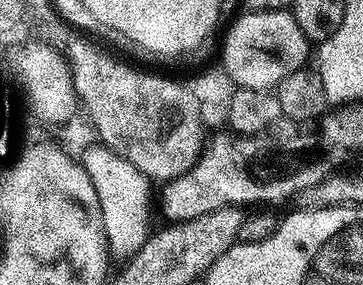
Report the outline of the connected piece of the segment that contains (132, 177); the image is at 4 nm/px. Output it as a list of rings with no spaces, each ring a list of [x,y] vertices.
[[[100,142],[93,143],[91,146],[85,147],[83,149],[82,154],[84,154],[84,157],[82,157],[82,163],[84,165],[84,169],[86,170],[86,174],[90,174],[90,182],[94,182],[94,190],[98,194],[98,202],[100,203],[100,209],[102,210],[102,222],[104,223],[104,238],[105,240],[108,241],[109,253],[111,253],[111,255],[115,257],[115,259],[117,256],[117,258],[120,259],[120,262],[127,261],[128,257],[133,256],[133,254],[135,254],[136,251],[140,249],[140,247],[145,244],[145,242],[147,242],[150,235],[150,227],[148,228],[148,222],[152,216],[151,214],[152,208],[154,212],[154,206],[153,206],[154,198],[152,196],[152,192],[151,192],[152,188],[150,186],[152,184],[150,183],[149,178],[145,176],[145,174],[143,174],[143,172],[141,172],[140,170],[135,169],[134,166],[132,166],[130,162],[126,160],[126,158],[120,157],[118,153],[115,153],[114,150],[105,147],[104,144]]]

